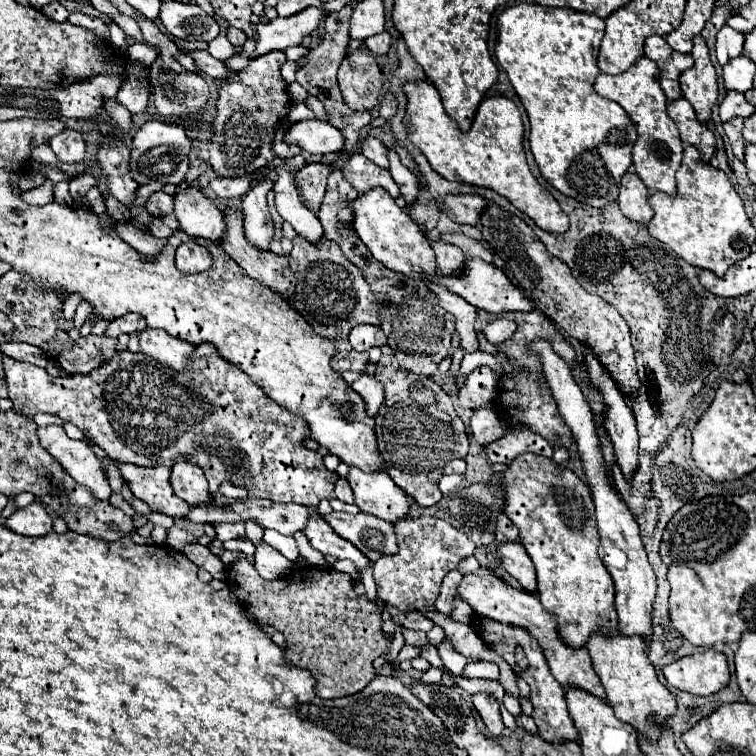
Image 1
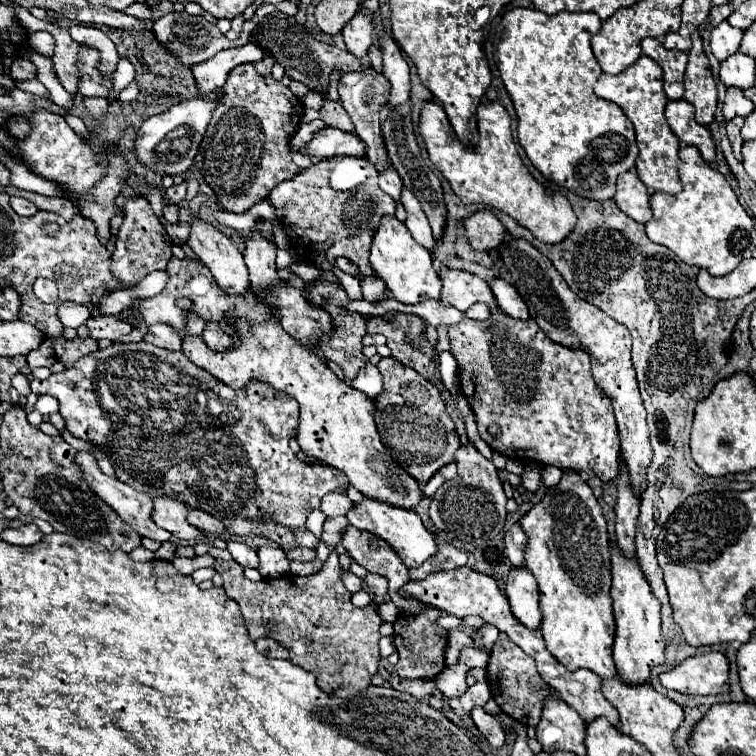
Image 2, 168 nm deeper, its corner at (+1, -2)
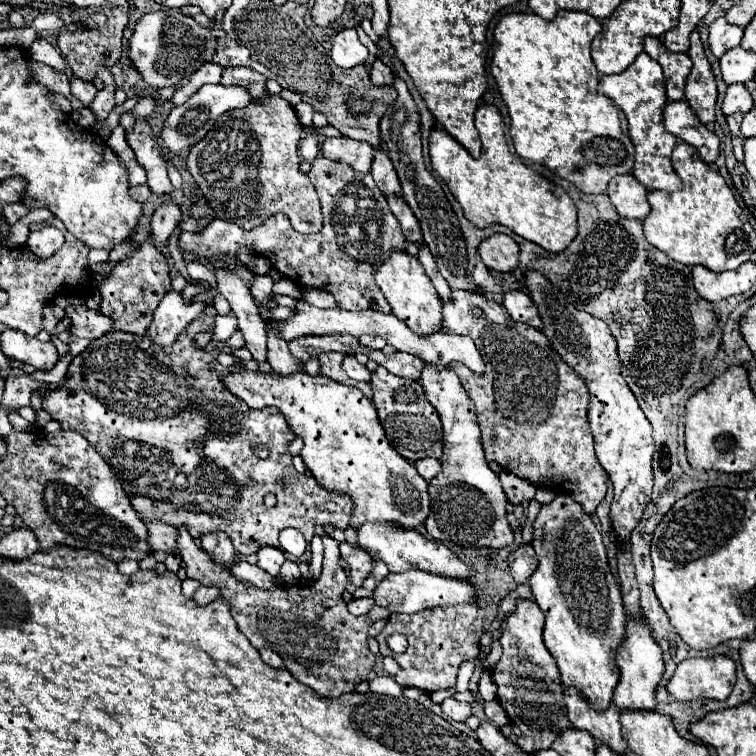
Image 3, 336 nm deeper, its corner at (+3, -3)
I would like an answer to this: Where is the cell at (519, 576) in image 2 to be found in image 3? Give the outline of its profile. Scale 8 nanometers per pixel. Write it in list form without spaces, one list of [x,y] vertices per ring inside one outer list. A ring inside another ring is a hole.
[[[518,598],[516,608],[508,614],[506,622],[502,622],[502,658],[492,668],[492,680],[498,686],[496,698],[512,724],[520,728],[522,740],[516,740],[516,744],[528,754],[550,748],[556,734],[564,728],[570,728],[566,704],[562,700],[558,666],[542,642],[542,628],[544,612],[538,608],[538,604],[530,598]]]

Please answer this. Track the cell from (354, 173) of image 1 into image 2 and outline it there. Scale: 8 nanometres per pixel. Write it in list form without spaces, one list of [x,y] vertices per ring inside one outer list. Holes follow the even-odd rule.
[[[332,157],[300,171],[298,179],[278,183],[270,193],[276,219],[284,225],[290,245],[298,251],[302,263],[314,261],[312,245],[324,245],[326,259],[334,265],[338,257],[346,257],[360,271],[360,277],[374,277],[370,267],[370,243],[384,215],[394,217],[396,203],[378,187],[378,173],[368,159]]]

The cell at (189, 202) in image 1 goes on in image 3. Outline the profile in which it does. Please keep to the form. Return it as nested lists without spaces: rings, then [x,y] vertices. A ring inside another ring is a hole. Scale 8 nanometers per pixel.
[[[216,266],[214,276],[220,294],[230,302],[238,328],[244,334],[246,348],[252,352],[254,360],[266,360],[266,322],[258,314],[258,306],[252,300],[248,286],[236,274],[236,270],[226,266]]]

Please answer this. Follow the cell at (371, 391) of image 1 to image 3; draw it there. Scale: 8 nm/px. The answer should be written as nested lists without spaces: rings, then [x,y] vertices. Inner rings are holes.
[[[346,356],[344,358],[344,366],[342,366],[344,370],[346,370],[346,374],[350,376],[350,378],[354,378],[354,380],[362,380],[362,382],[368,382],[370,380],[370,376],[372,376],[372,372],[364,366],[364,364],[360,364],[354,356]]]

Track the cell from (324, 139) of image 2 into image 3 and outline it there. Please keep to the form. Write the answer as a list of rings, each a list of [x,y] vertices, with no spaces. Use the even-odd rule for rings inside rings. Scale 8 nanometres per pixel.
[[[338,136],[338,138],[326,138],[322,142],[322,156],[328,160],[346,162],[352,168],[356,168],[356,172],[366,174],[370,172],[374,148],[368,142],[356,142],[352,138]]]

